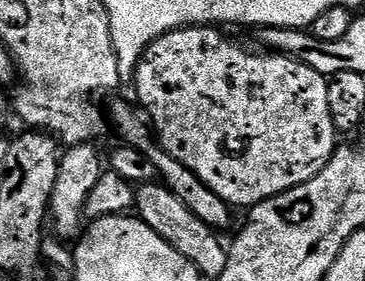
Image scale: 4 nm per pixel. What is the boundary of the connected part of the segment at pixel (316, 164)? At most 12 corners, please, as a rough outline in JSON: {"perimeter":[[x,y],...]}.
{"perimeter":[[216,25],[144,50],[166,153],[233,208],[310,181],[328,79]]}

